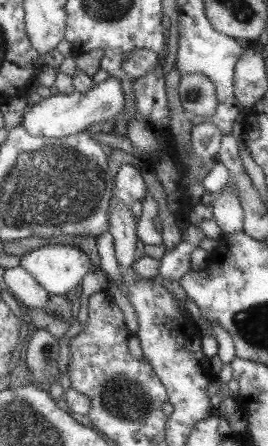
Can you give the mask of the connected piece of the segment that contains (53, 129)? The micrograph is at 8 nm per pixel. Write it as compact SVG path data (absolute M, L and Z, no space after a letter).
M109 77L98 85L93 83L85 94L75 91L71 95L58 94L47 99L35 99L34 105L24 111L21 124L28 135L42 140L59 139L86 130L88 125L97 121L118 117L123 109L123 101L125 98L119 82L114 77Z

